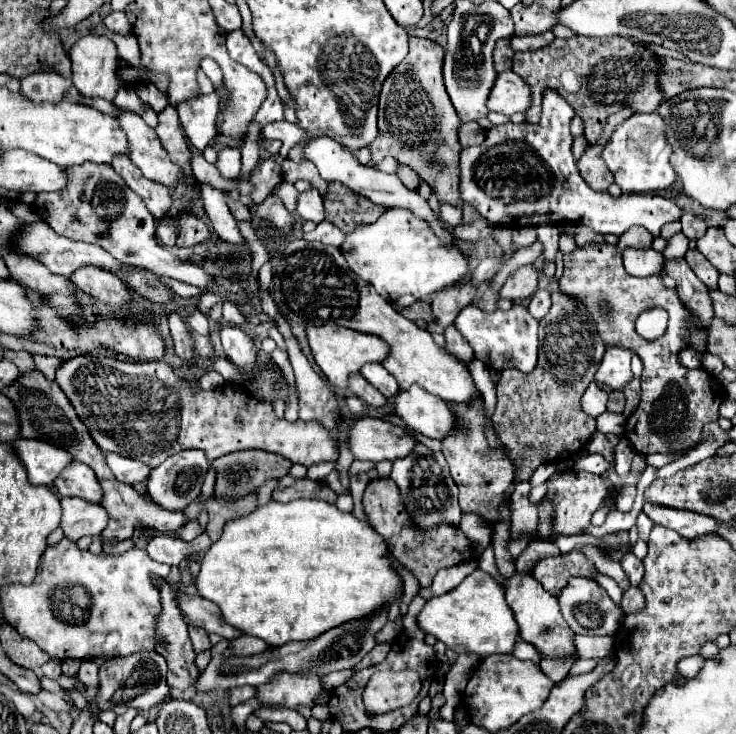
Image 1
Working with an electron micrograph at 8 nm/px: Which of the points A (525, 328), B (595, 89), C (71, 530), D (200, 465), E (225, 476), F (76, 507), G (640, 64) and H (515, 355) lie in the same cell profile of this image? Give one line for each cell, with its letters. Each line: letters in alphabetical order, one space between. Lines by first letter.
A H
B G
C F
D
E

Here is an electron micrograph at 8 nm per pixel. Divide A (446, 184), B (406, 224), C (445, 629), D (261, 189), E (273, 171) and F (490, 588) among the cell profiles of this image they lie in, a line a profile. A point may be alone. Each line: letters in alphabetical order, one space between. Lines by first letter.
A
B
C F
D E

